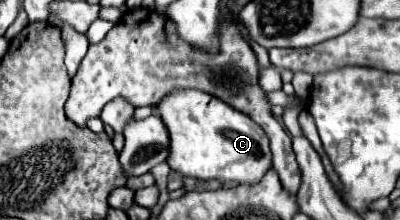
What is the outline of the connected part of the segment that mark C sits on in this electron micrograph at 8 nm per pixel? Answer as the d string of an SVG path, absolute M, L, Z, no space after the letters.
M196 89L174 91L174 95L168 95L156 111L170 131L168 165L176 173L204 181L218 179L224 183L254 185L272 169L272 151L264 129L222 99Z

